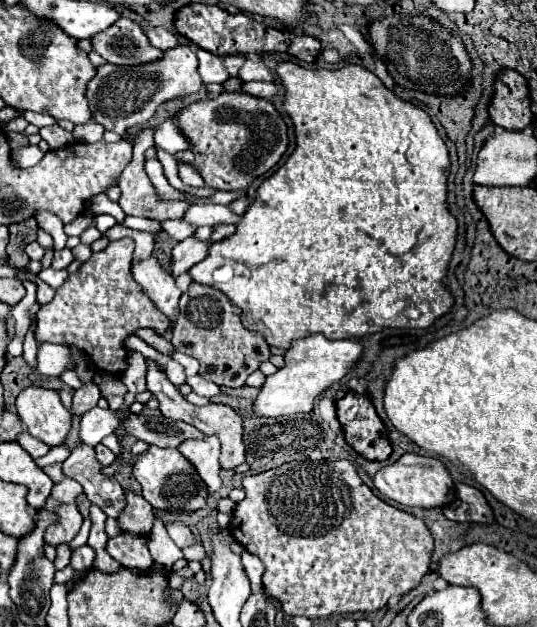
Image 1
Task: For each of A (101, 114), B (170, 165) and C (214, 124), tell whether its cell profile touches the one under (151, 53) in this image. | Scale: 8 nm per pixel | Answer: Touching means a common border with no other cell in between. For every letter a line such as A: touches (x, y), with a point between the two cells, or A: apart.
A: touches (136, 64)
B: apart
C: apart

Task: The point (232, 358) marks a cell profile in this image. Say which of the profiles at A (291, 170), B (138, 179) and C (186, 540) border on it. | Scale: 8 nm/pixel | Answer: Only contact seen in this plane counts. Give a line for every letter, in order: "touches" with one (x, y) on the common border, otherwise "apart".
A: touches (237, 307)
B: apart
C: apart

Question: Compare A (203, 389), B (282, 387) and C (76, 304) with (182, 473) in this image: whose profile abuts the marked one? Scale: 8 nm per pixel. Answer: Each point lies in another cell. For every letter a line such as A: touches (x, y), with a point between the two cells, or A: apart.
A: apart
B: apart
C: apart

